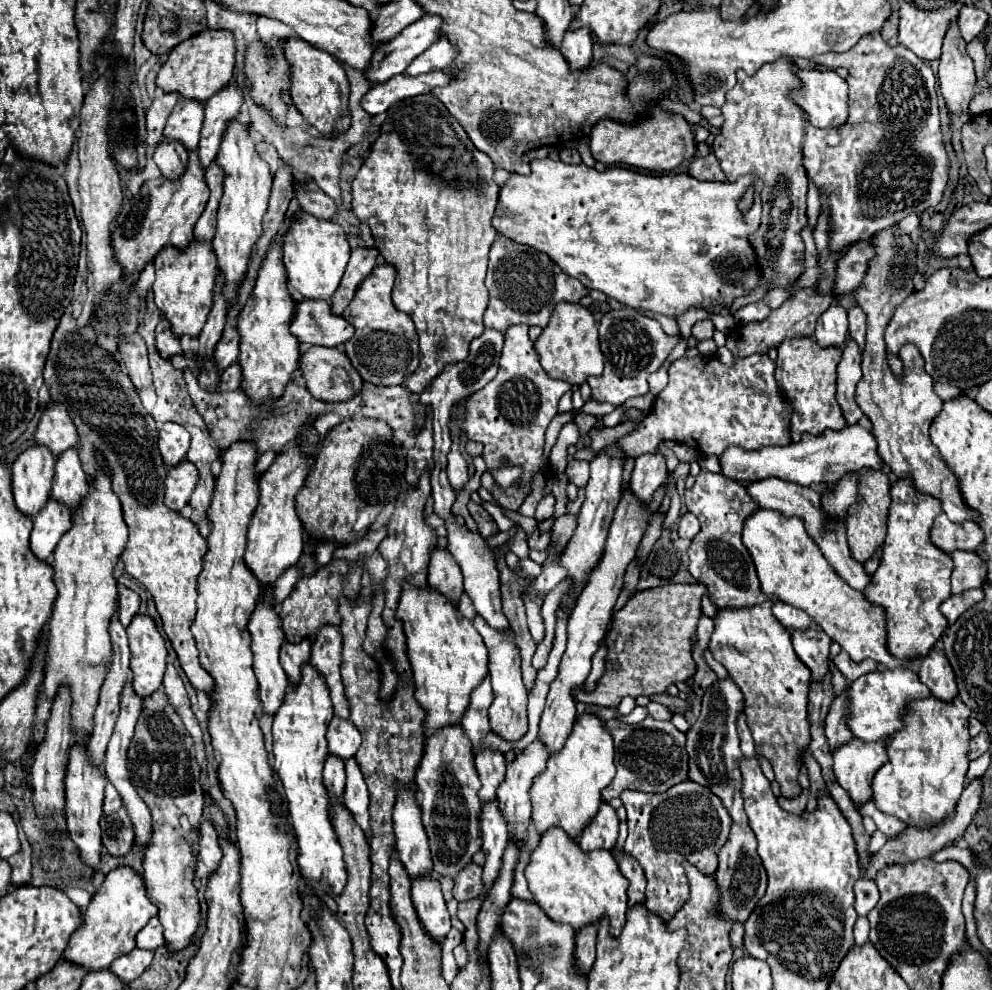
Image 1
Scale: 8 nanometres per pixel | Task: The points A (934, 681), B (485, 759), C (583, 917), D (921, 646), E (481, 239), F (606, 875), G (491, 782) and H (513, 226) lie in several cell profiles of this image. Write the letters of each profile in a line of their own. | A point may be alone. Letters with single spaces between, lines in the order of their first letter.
A
B G
C F
D
E
H

